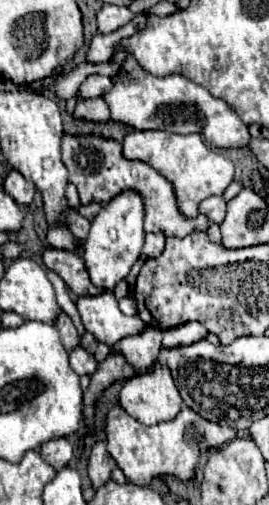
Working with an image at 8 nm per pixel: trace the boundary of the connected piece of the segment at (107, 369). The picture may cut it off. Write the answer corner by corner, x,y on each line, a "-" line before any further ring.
110,352
108,358
98,366
96,374
92,376
90,380
90,386
84,394
84,416
88,422
92,422
92,416
94,416
94,400
100,396
100,392
104,388
108,388
112,382
116,380
126,380
134,374
134,368
132,364
126,362
124,354
118,354
118,352

